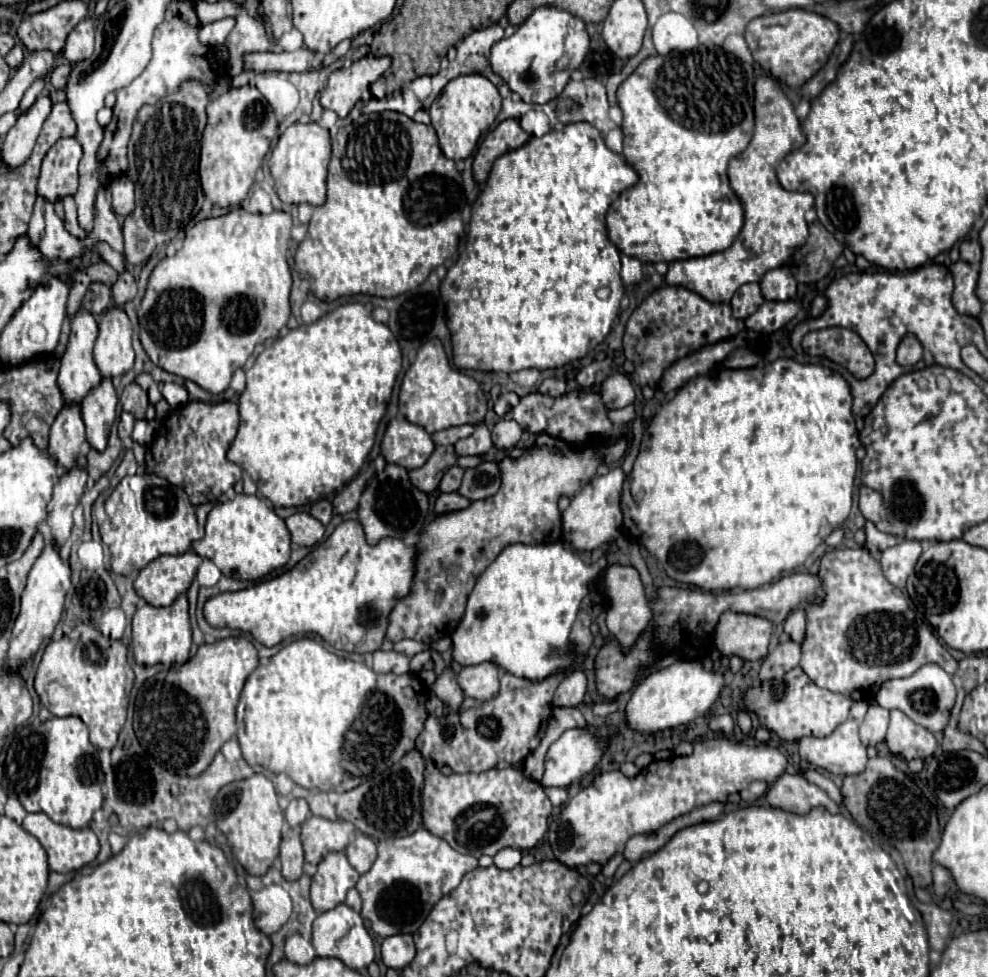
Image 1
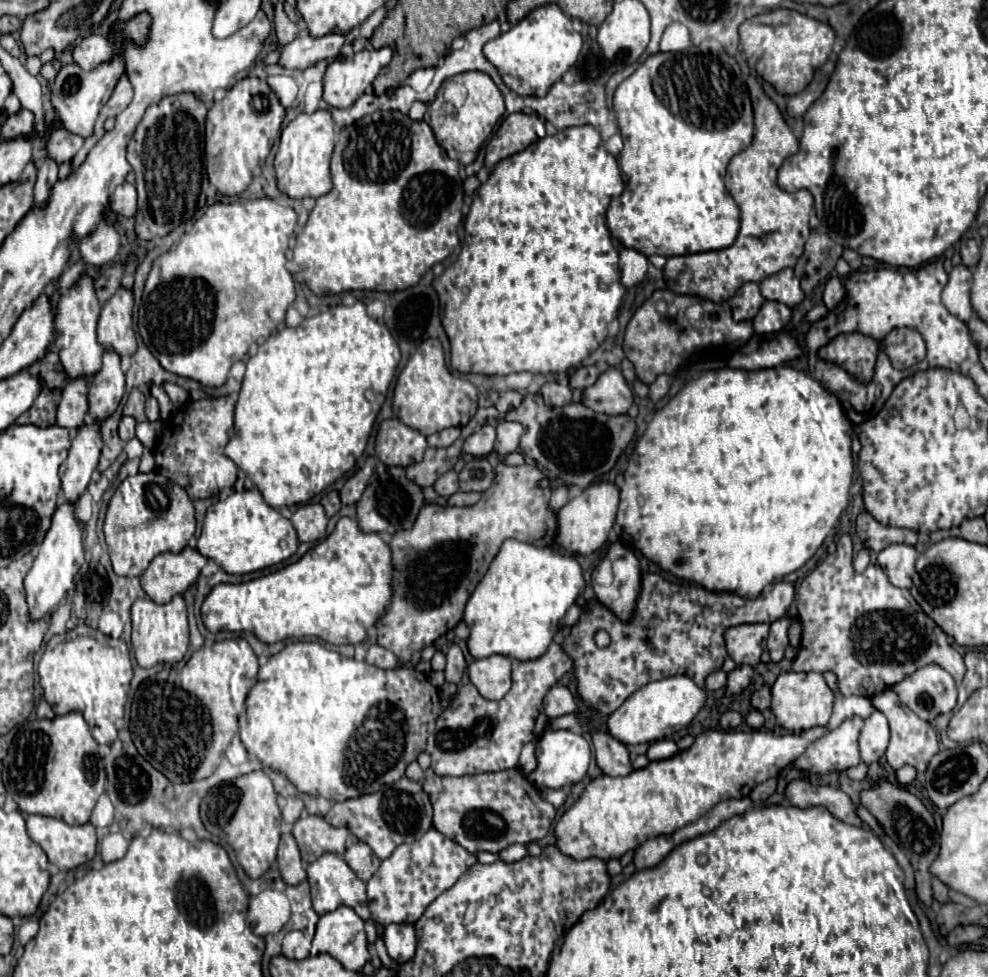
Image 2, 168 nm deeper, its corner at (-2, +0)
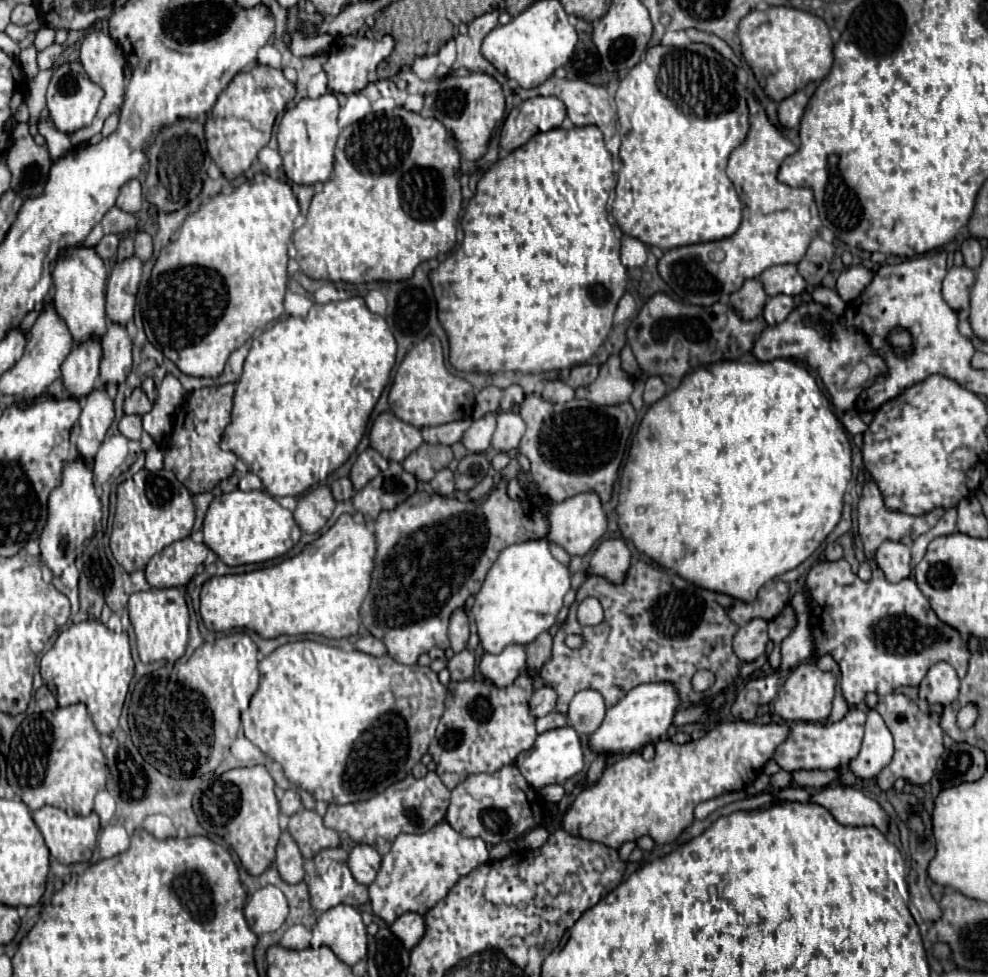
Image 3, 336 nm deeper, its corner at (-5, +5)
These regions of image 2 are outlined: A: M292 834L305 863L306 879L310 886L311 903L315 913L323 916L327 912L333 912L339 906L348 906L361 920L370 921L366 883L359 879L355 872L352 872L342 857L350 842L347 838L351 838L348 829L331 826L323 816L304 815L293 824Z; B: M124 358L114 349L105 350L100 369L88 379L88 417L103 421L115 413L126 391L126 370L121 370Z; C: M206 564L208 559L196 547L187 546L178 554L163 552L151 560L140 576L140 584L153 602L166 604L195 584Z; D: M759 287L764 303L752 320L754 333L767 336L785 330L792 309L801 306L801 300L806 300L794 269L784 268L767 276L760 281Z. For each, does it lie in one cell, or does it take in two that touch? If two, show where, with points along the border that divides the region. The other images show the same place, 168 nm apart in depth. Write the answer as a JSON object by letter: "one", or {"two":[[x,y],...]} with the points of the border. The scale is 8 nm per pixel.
{"A":{"two":[[341,855],[325,852],[305,865]]},"B":"one","C":"one","D":{"two":[[764,301],[779,301],[785,303],[791,309]]}}

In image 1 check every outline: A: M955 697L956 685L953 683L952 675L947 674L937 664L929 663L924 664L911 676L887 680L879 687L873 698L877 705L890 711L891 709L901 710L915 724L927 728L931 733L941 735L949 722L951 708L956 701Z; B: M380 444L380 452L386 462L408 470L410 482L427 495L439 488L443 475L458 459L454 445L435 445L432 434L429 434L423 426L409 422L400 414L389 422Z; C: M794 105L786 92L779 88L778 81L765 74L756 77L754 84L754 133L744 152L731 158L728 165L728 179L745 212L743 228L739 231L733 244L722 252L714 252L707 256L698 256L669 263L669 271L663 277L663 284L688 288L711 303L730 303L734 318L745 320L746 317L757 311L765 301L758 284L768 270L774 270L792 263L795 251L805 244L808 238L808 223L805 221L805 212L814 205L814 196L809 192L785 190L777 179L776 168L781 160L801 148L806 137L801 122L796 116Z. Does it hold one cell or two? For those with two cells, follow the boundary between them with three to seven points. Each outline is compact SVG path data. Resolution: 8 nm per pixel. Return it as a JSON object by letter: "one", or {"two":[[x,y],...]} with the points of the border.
{"A":"one","B":{"two":[[436,445],[423,464],[408,471]]},"C":{"two":[[757,283],[755,281],[744,283],[732,295],[730,302]]}}

